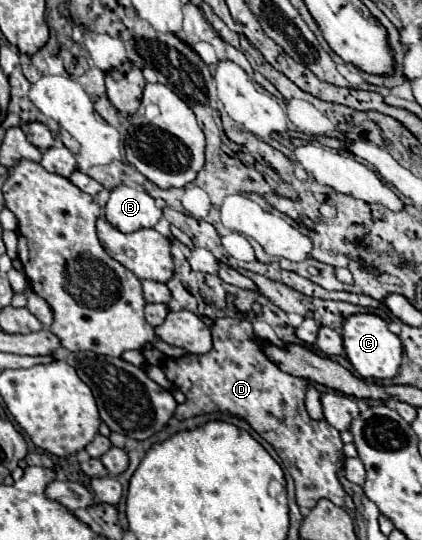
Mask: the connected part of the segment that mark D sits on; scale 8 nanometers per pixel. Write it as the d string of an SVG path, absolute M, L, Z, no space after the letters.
M216 318L210 326L214 346L208 354L202 354L202 356L188 354L188 356L180 356L180 358L164 358L162 360L166 378L186 396L186 402L176 406L174 418L184 420L190 416L210 414L216 410L240 416L268 444L272 444L272 448L278 452L278 456L282 458L286 468L292 468L288 472L296 482L296 502L300 508L314 508L318 504L318 500L322 500L322 498L332 500L336 506L344 506L346 492L342 490L342 484L336 478L336 470L340 468L340 462L342 462L342 440L340 440L338 430L332 430L332 426L328 426L328 422L324 422L324 420L310 418L310 414L304 408L304 394L308 388L308 380L290 376L290 374L282 372L276 364L272 364L264 356L256 334L248 332L248 328L252 328L252 326L246 320Z

